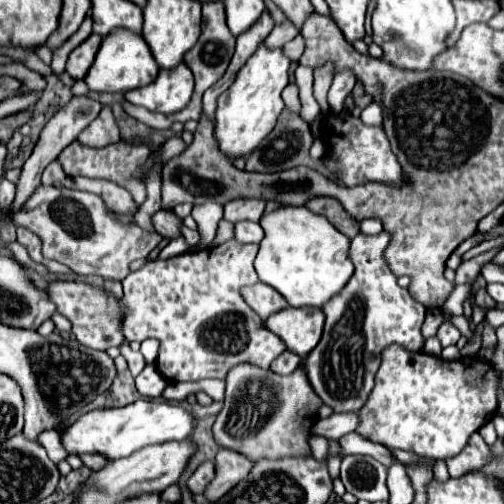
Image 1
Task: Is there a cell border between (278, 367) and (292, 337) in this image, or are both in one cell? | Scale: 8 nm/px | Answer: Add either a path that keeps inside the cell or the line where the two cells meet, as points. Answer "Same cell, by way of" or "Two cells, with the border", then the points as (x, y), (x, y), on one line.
Two cells, with the border (287, 349), (291, 353), (300, 356), (300, 358), (303, 358), (304, 360)

